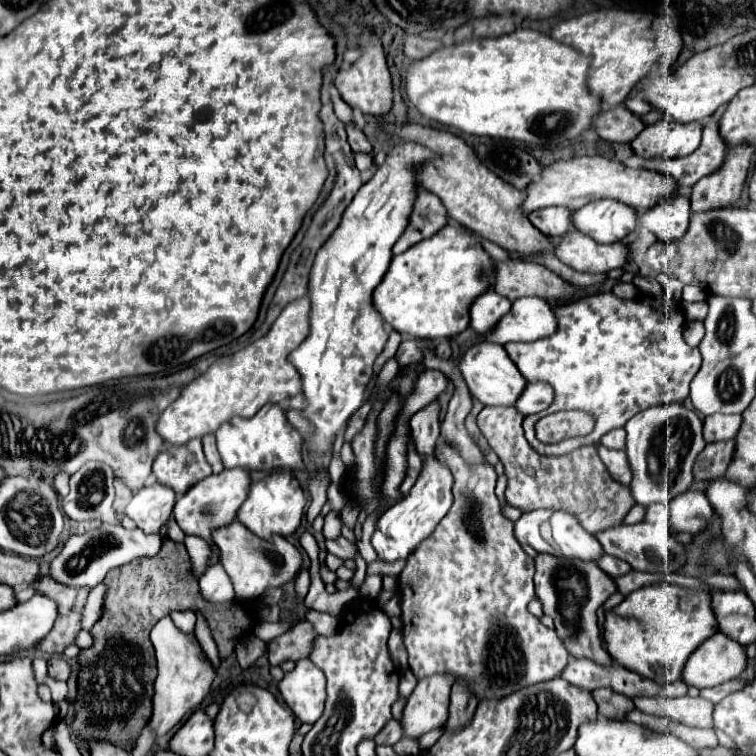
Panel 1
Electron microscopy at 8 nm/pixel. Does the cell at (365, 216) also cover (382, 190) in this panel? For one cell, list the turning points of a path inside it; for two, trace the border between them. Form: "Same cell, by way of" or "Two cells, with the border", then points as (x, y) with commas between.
Same cell, by way of (378, 203)

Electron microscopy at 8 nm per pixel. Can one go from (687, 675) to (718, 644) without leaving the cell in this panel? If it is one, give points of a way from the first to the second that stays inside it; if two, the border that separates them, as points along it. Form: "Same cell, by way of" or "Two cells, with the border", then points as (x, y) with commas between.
Same cell, by way of (702, 666)

